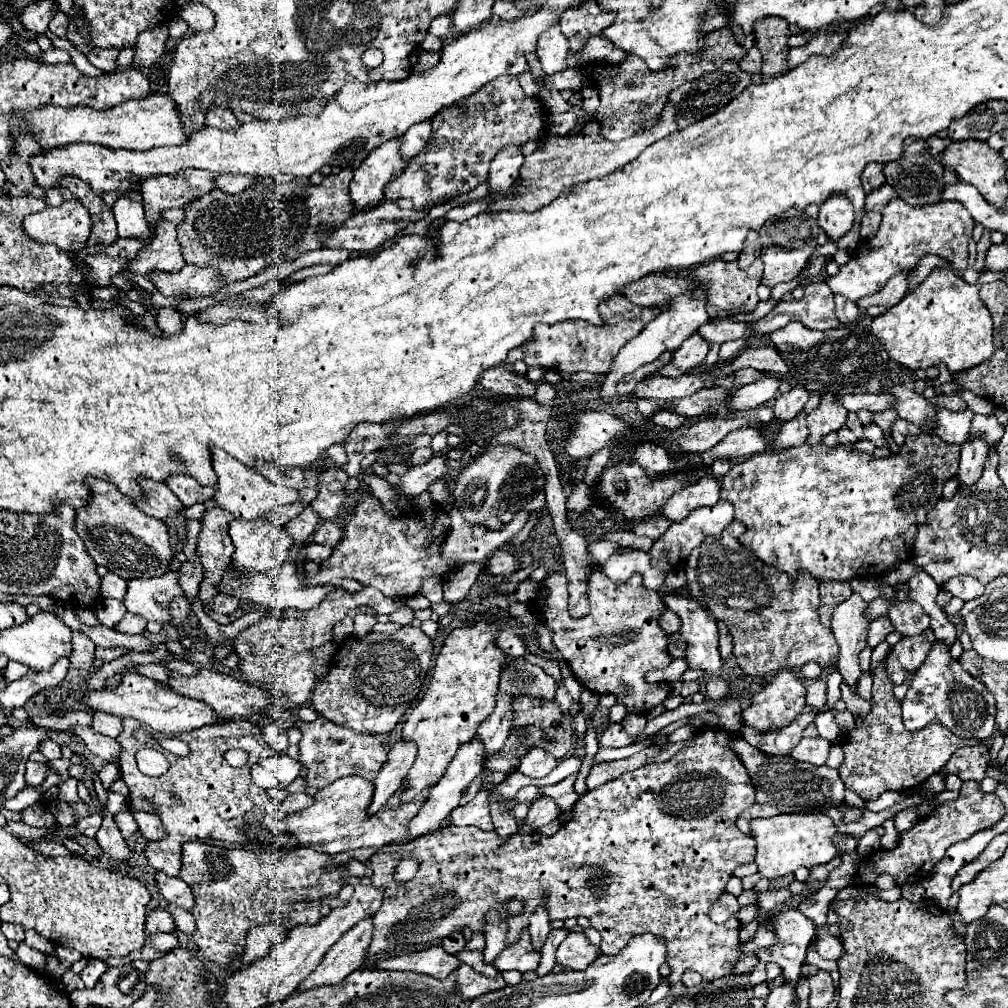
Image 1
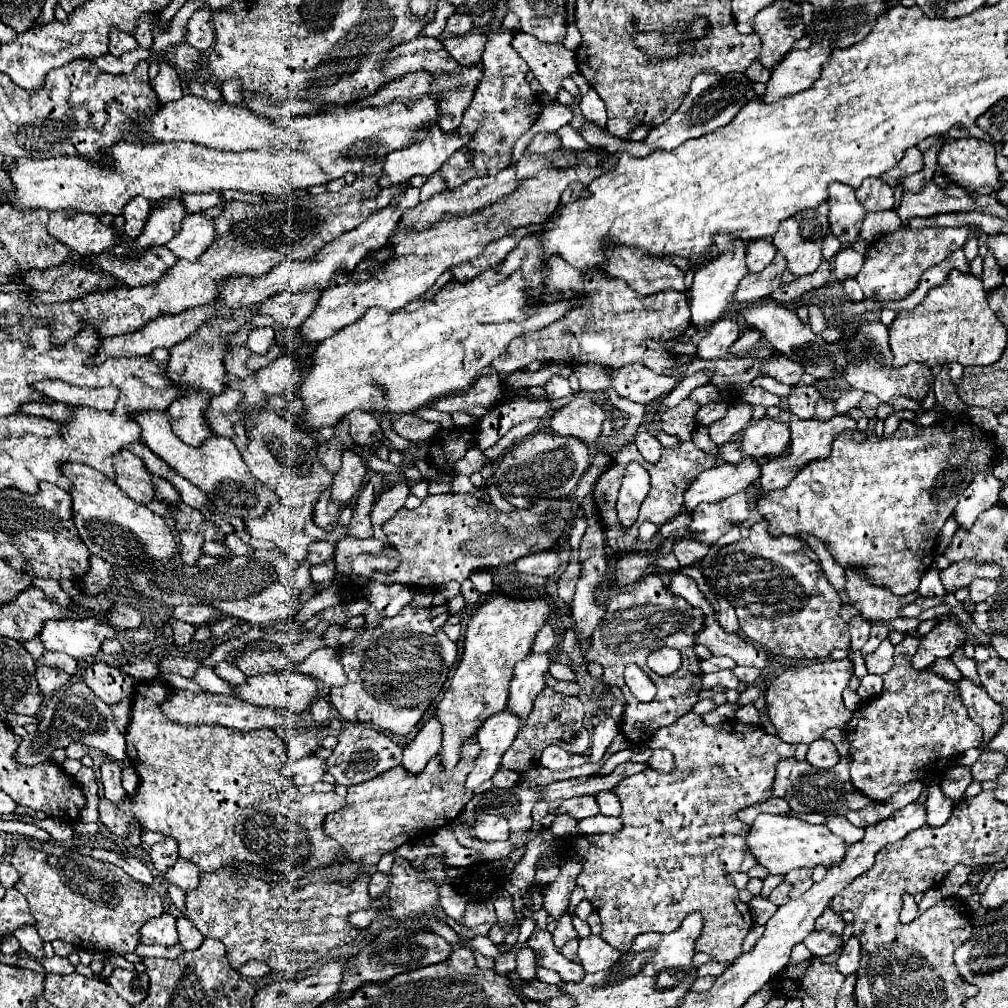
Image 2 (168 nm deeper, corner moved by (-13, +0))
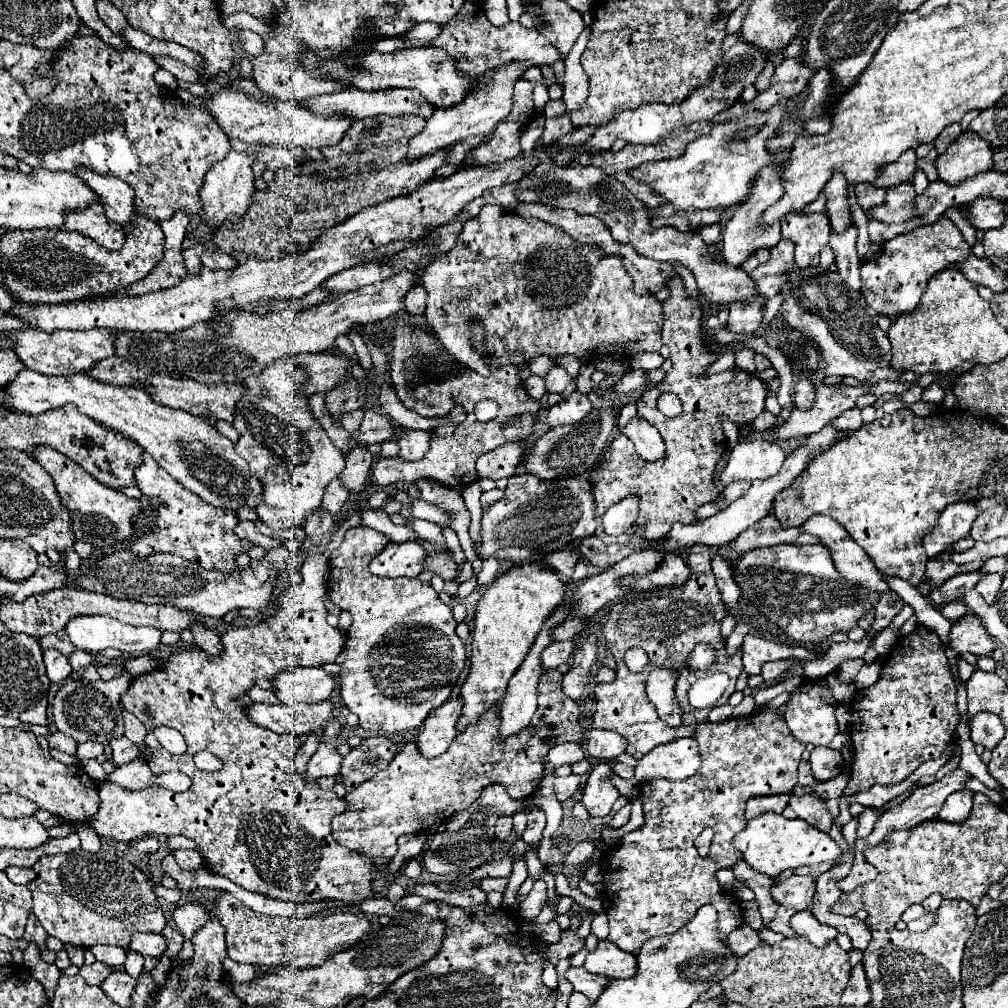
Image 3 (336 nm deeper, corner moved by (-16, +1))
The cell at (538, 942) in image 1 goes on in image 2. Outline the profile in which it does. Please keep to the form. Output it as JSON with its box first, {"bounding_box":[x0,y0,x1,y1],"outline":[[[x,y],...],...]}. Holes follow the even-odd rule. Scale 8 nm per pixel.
{"bounding_box":[543,859,581,931],"outline":[[[565,859],[559,877],[549,887],[545,887],[543,909],[549,913],[549,919],[551,919],[547,925],[547,931],[553,931],[559,919],[565,915],[571,891],[575,889],[575,877],[579,875],[579,871],[581,871],[581,865],[577,861]]]}

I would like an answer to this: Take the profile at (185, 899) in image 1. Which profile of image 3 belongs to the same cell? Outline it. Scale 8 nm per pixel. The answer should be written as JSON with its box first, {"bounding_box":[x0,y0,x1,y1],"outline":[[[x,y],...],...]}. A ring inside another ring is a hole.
{"bounding_box":[172,850,202,870],"outline":[[[172,850],[176,862],[184,870],[198,870],[202,868],[202,856],[196,854],[196,850]]]}

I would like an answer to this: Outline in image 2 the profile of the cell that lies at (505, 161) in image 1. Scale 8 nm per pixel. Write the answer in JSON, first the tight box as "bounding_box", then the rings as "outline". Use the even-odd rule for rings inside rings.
{"bounding_box":[525,133,559,155],"outline":[[[539,133],[533,137],[533,141],[529,143],[529,147],[525,149],[525,155],[549,155],[553,151],[557,151],[559,145],[559,137],[555,133]]]}

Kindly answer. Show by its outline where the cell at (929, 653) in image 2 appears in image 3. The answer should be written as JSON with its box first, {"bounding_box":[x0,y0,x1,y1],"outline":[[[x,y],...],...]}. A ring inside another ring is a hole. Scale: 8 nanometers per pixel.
{"bounding_box":[950,614,994,656],"outline":[[[966,614],[956,620],[950,630],[952,644],[950,648],[956,652],[972,652],[974,656],[988,656],[994,652],[994,642],[990,634],[984,630],[984,624],[974,614]]]}

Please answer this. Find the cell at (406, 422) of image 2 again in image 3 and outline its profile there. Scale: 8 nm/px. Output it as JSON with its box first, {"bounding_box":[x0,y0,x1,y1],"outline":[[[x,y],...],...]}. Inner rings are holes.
{"bounding_box":[352,410,396,444],"outline":[[[366,410],[360,430],[352,434],[352,438],[360,444],[378,444],[394,436],[396,436],[396,428],[392,426],[392,418],[376,410]]]}

